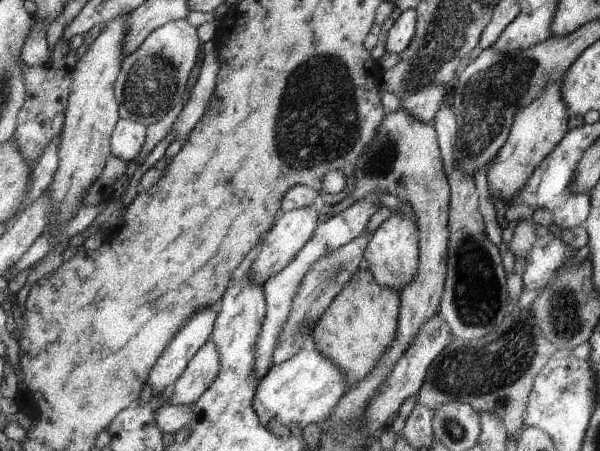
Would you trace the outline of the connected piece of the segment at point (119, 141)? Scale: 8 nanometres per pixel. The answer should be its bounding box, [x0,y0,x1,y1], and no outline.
[113,118,146,163]

